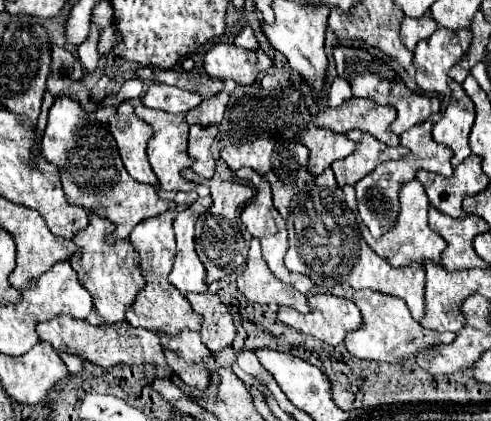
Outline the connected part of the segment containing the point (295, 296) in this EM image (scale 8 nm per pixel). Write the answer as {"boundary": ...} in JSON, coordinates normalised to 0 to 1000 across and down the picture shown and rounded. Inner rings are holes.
{"boundary":[[[513,565],[501,641],[485,660],[485,689],[509,713],[525,722],[562,722],[562,727],[591,727],[607,741],[631,741],[627,708],[611,698],[603,684],[570,670],[542,632],[538,613],[530,608],[530,575]]]}

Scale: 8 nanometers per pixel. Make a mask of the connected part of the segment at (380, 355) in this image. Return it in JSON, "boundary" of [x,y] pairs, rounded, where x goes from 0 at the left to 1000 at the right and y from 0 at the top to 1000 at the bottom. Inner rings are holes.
{"boundary":[[[701,679],[701,698],[692,698],[692,703],[717,713],[737,736],[737,755],[741,755],[737,784],[709,793],[705,812],[701,812],[713,846],[721,846],[729,855],[807,865],[807,860],[819,860],[827,850],[843,850],[851,836],[868,836],[868,831],[888,827],[896,817],[921,817],[925,812],[925,798],[929,798],[925,789],[896,793],[896,789],[880,789],[880,784],[859,779],[839,755],[827,717],[819,717],[815,708],[786,703],[786,698],[762,698],[758,689],[713,689],[709,679]]]}

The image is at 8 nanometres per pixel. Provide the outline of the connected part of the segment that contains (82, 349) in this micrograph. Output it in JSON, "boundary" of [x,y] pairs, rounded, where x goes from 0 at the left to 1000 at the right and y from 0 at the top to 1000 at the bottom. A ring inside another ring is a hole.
{"boundary":[[[118,751],[102,765],[77,770],[77,793],[90,812],[98,812],[114,836],[138,836],[163,846],[212,879],[253,865],[293,865],[316,841],[332,841],[324,798],[305,793],[301,784],[285,784],[265,774],[261,765],[240,765],[240,774],[187,774],[175,760],[155,760],[143,751]]]}

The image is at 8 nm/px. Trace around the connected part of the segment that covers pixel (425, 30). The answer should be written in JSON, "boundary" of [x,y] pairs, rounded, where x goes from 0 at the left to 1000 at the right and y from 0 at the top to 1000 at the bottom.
{"boundary":[[[868,33],[868,43],[823,43],[819,52],[819,105],[841,121],[847,100],[876,90],[892,67],[892,52]]]}

